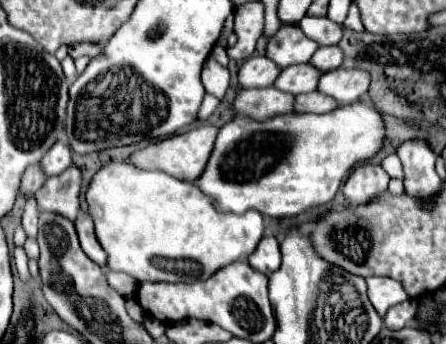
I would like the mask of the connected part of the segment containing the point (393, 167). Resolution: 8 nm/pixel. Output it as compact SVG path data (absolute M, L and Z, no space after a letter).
M389 155L389 157L385 157L385 161L383 161L383 169L387 171L387 175L391 177L391 179L405 179L403 177L403 165L401 165L401 161L399 161L399 157L397 155Z

